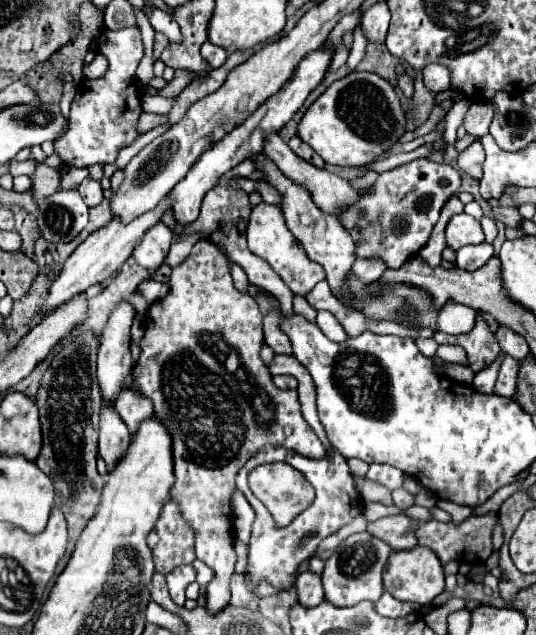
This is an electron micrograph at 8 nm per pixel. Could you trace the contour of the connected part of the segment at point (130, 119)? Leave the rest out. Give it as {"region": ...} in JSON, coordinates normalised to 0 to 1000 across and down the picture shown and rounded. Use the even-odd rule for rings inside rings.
{"region":[[[231,44],[231,47],[194,47],[187,54],[187,72],[183,79],[201,91],[205,98],[205,107],[201,113],[183,123],[183,126],[153,126],[142,139],[142,151],[134,157],[134,167],[131,167],[131,198],[127,198],[127,208],[112,217],[112,224],[101,227],[104,233],[104,243],[116,249],[116,255],[123,261],[142,261],[142,265],[160,265],[160,261],[172,261],[172,258],[213,258],[216,255],[216,246],[220,246],[220,236],[231,233],[231,230],[243,230],[250,227],[257,217],[261,217],[261,208],[257,208],[257,186],[261,186],[261,176],[265,176],[265,167],[261,167],[261,151],[257,151],[257,129],[254,129],[254,107],[265,94],[265,57],[261,57],[261,47],[257,44]]]}

